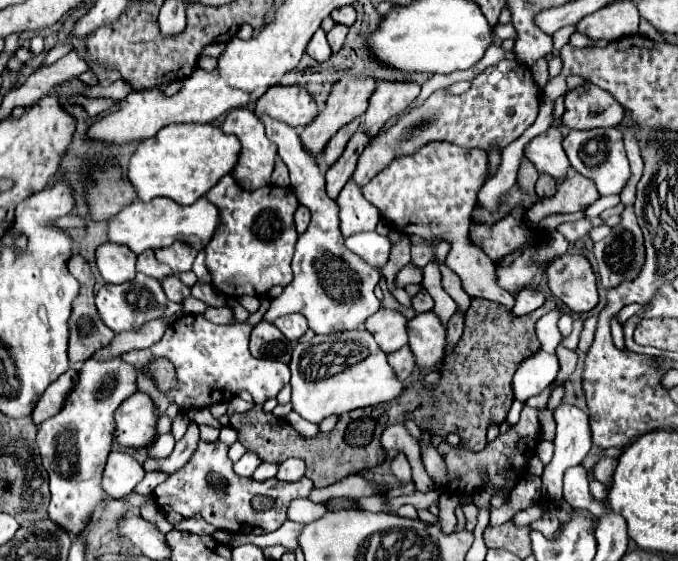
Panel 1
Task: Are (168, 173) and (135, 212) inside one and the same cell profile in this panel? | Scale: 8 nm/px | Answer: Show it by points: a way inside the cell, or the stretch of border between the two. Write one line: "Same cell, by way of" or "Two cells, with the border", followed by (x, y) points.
Two cells, with the border (136, 199), (141, 202), (148, 202), (156, 197), (168, 197), (173, 202), (191, 205), (200, 197), (206, 196)

